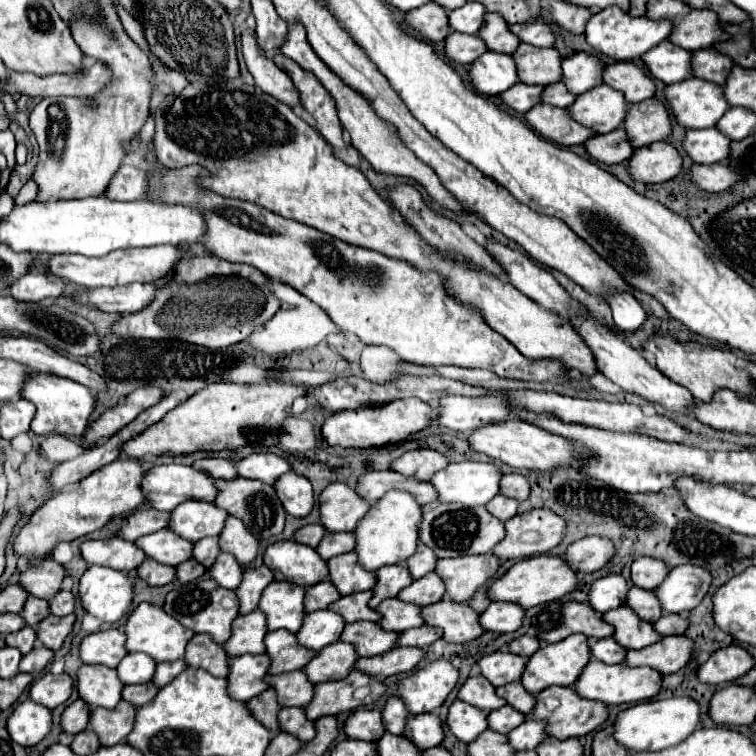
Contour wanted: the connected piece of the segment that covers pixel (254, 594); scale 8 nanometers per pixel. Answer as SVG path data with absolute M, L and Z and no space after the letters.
M261 565L257 569L247 569L243 573L243 579L241 579L239 587L235 589L237 599L239 599L239 615L247 615L257 609L259 595L263 591L263 587L267 587L267 583L271 583L271 581L273 581L273 573L265 565Z

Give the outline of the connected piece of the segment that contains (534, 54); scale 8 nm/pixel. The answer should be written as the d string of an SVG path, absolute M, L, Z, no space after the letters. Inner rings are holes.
M521 43L513 53L517 75L527 85L547 85L561 81L561 55L557 49L541 49Z

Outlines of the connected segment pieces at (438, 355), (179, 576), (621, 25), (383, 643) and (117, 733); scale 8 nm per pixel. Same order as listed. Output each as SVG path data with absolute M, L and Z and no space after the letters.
M185 167L179 171L159 169L163 171L163 177L149 173L151 197L163 203L201 207L207 219L203 243L213 255L233 263L247 263L267 275L279 277L283 283L289 283L301 295L317 303L345 333L359 337L363 343L387 345L397 351L403 361L417 365L489 369L499 377L539 383L553 377L567 377L567 371L551 359L539 363L523 359L503 335L485 323L475 307L463 305L447 293L443 275L421 271L403 259L343 243L323 231L289 221L255 203L201 191L195 183L195 179L203 175L199 167Z
M187 559L187 561L183 561L175 567L175 579L181 581L181 583L189 583L189 581L195 581L195 579L203 577L205 571L207 569L201 563L195 563L193 559Z
M607 7L607 9L591 15L591 19L585 25L585 41L595 51L599 51L615 61L629 61L629 59L641 57L645 51L649 51L651 47L665 41L669 33L671 33L671 23L667 23L665 19L653 21L647 17L631 17L625 11L619 11L617 7Z
M355 621L345 625L343 635L339 639L351 643L359 657L375 657L393 649L397 637L397 633L387 633L377 623Z
M119 701L115 709L95 707L89 713L89 729L95 731L101 745L117 745L125 741L135 723L135 707L127 701Z

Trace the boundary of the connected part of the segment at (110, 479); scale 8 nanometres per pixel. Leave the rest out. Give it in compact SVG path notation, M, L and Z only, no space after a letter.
M137 459L115 461L83 479L79 489L57 493L31 515L29 523L21 529L21 533L15 539L15 551L31 559L43 559L59 541L73 541L77 537L101 529L115 515L129 515L145 503L143 493L139 491L143 475L145 471L141 469Z

